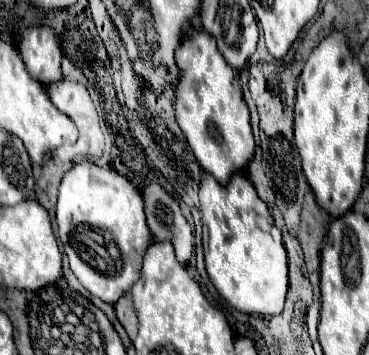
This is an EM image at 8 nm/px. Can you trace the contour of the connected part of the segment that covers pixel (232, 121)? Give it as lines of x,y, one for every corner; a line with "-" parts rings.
191,32
191,40
185,38
179,46
179,50
175,52
175,60
177,66
181,70
179,82
175,84
175,116
177,116
177,124
183,130
187,144
191,146
197,162
201,164
201,168
205,172
209,172
215,180
219,180
219,184
227,184
233,176
233,172
237,170
245,170
247,164
251,162
253,154
255,154
255,140
253,140
253,132
251,132
251,124
249,124
249,108
243,100
243,92
241,92
241,84
239,84
239,74
225,62
225,58
219,54
215,38
211,38
205,32

